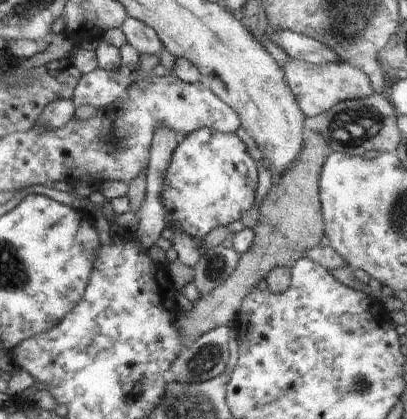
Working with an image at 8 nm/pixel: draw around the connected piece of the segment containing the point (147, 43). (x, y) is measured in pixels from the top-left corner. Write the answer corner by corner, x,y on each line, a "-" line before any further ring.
127,17
120,26
127,42
140,54
162,54
163,43
156,30
133,17

